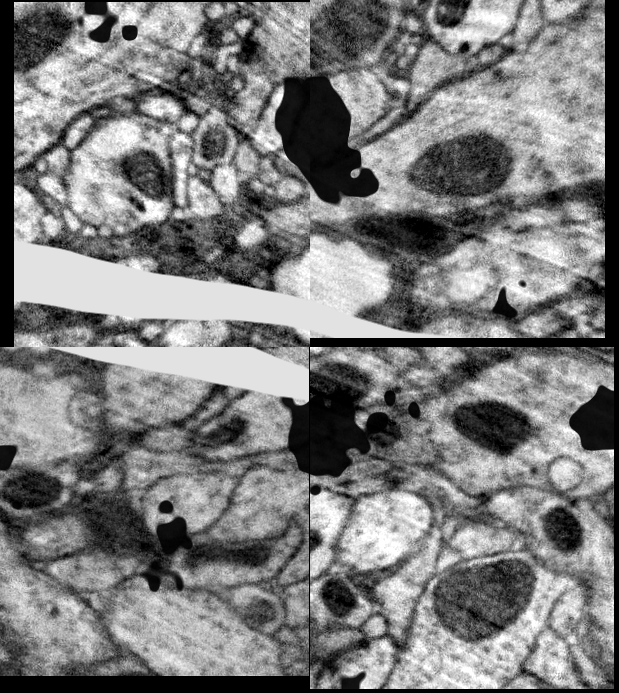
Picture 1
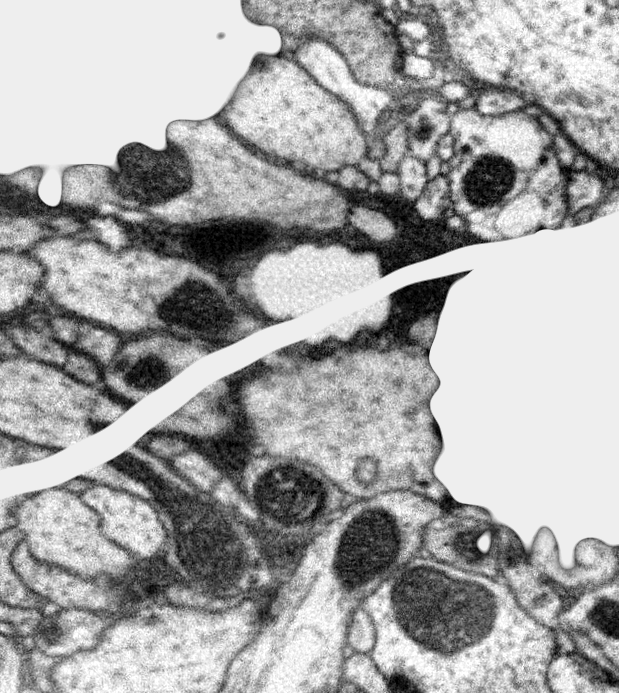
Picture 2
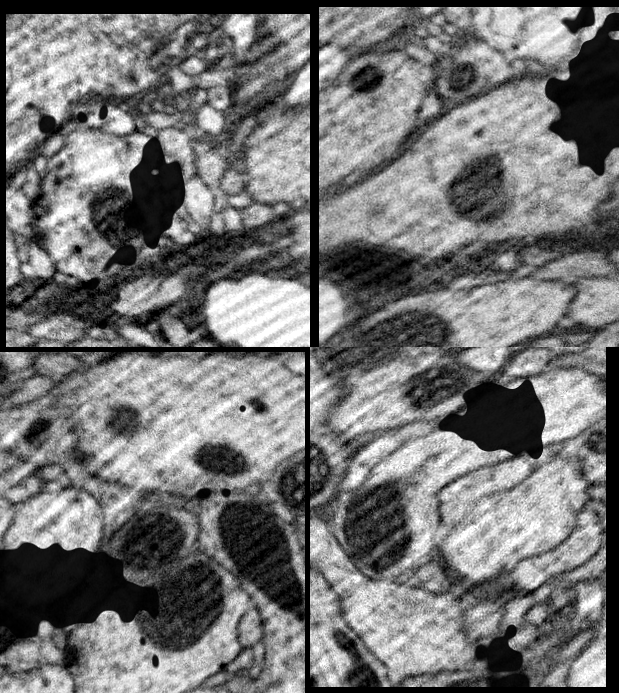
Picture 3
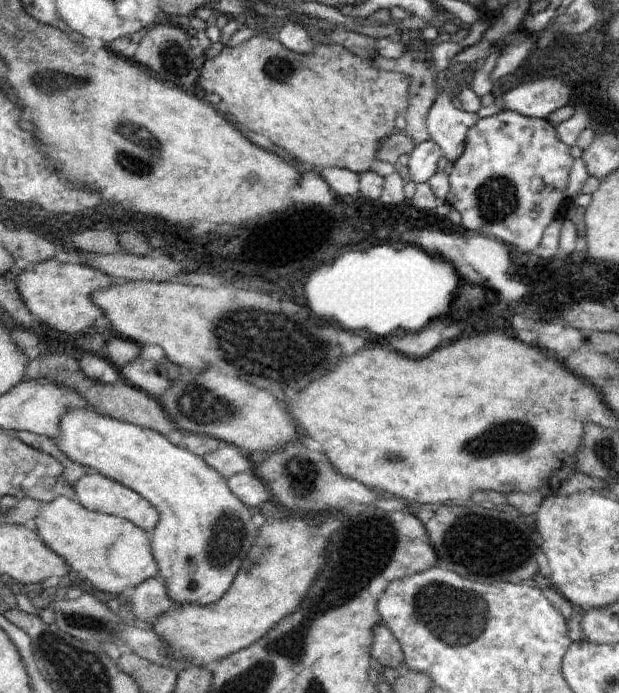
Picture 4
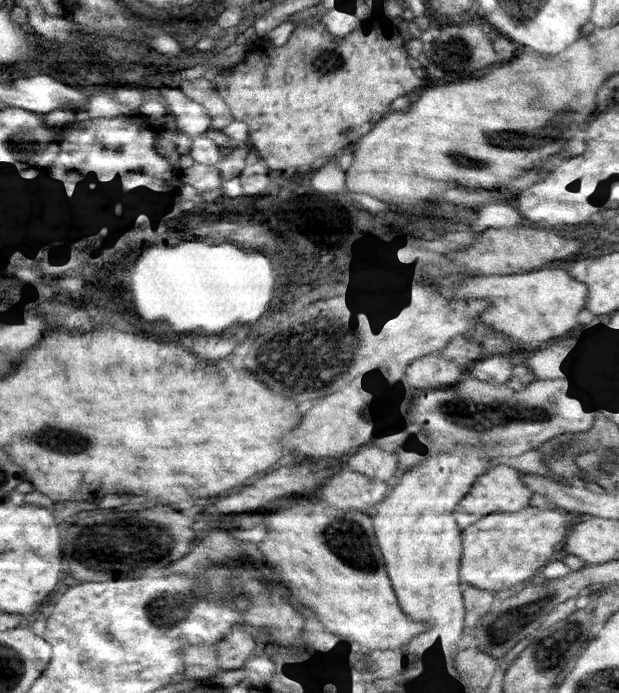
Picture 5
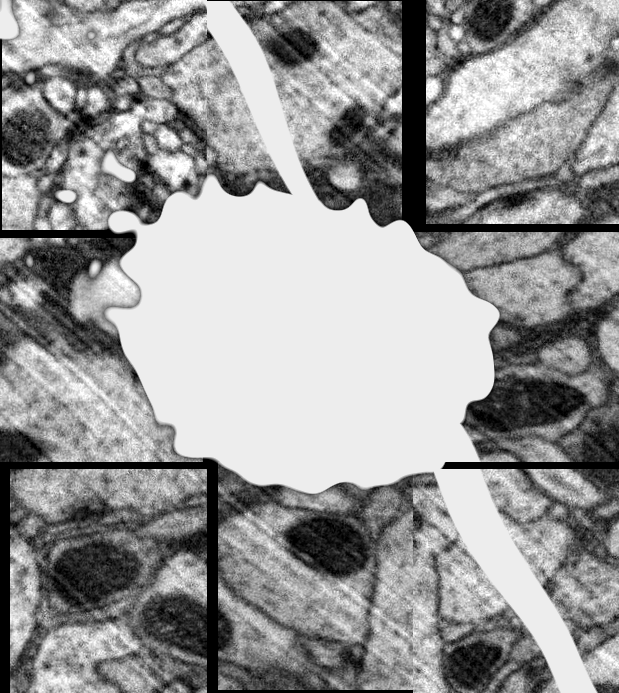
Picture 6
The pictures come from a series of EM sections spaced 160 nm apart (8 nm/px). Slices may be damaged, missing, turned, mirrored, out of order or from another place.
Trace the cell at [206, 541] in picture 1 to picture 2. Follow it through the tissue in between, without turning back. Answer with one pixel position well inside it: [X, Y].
[59, 586]

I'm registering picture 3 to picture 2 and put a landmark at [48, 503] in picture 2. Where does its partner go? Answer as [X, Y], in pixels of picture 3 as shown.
[567, 468]

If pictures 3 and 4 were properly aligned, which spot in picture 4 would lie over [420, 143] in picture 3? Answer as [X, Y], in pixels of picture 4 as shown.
[220, 133]

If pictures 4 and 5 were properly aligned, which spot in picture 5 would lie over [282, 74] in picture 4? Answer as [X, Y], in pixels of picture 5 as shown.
[344, 73]

